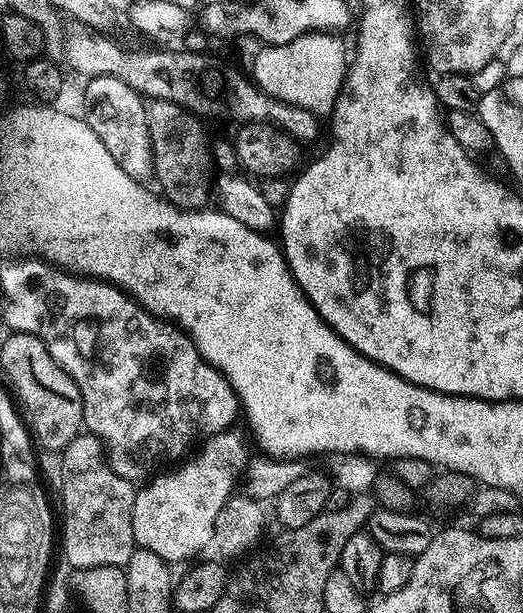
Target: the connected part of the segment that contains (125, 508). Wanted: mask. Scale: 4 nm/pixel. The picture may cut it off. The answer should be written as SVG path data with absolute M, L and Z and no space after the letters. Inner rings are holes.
M91 433L77 435L70 445L65 447L59 460L60 471L64 475L64 484L58 494L64 498L64 559L69 568L77 569L96 566L116 566L124 568L130 557L136 552L134 541L134 501L137 488L130 481L118 477L108 464L104 444Z

